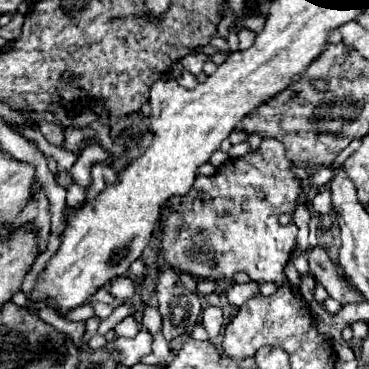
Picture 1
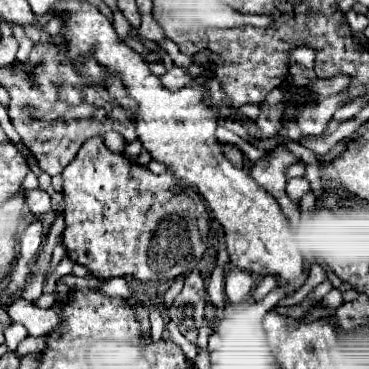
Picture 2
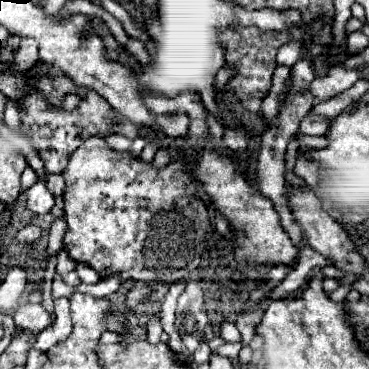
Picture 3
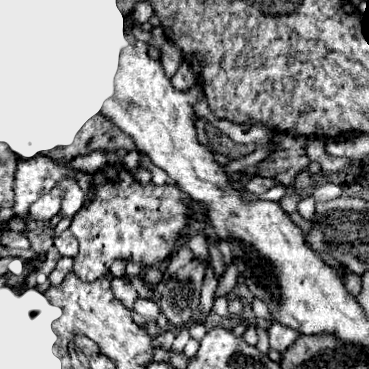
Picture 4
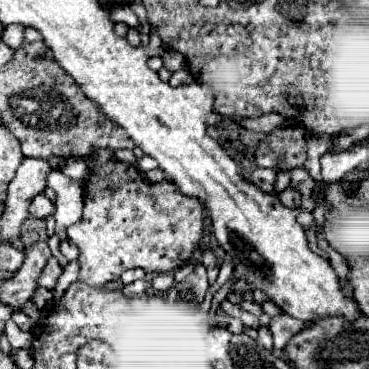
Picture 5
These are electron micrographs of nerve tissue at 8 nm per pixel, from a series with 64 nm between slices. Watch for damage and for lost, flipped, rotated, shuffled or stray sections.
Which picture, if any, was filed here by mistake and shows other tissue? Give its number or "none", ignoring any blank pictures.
none

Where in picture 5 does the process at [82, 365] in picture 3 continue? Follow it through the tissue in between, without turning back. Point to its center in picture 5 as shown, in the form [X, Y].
[84, 314]

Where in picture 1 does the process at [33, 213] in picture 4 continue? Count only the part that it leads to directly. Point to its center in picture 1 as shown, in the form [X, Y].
[322, 203]

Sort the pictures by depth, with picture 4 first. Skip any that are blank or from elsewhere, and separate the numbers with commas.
4, 5, 1, 2, 3

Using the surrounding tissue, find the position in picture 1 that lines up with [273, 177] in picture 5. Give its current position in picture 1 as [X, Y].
[95, 179]

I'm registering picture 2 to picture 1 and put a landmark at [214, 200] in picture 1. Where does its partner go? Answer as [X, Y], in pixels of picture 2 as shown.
[153, 202]

